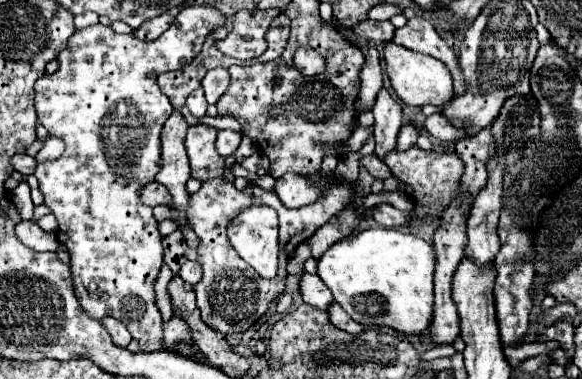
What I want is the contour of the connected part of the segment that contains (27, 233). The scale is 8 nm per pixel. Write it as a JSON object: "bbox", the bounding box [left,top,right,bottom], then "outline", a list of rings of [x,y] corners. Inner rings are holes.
{"bbox":[16,221,60,251],"outline":[[[20,221],[16,225],[16,237],[30,247],[32,251],[56,251],[60,247],[58,239],[54,233],[46,233],[44,229],[40,229],[34,221]]]}

